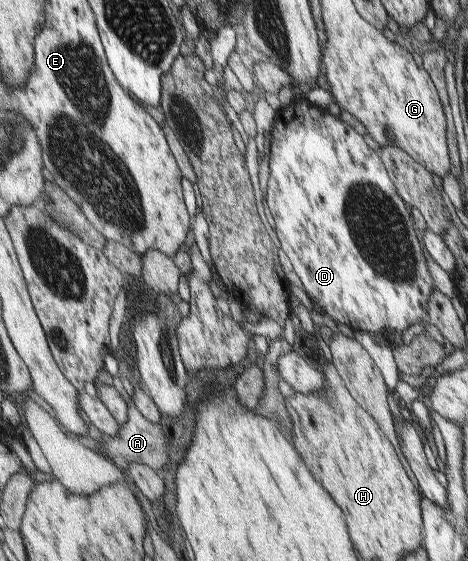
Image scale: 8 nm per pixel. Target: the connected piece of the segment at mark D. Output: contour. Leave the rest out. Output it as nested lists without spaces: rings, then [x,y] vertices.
[[[304,100],[292,101],[288,106],[282,106],[277,111],[270,135],[270,164],[265,202],[269,215],[272,215],[273,228],[276,229],[277,236],[280,235],[281,245],[284,241],[284,255],[288,257],[294,273],[298,275],[306,295],[320,307],[328,322],[342,323],[352,331],[366,331],[366,336],[371,333],[380,333],[380,337],[384,337],[387,333],[401,333],[406,336],[408,329],[412,329],[412,325],[426,319],[430,295],[436,291],[436,287],[425,264],[424,253],[428,255],[428,252],[423,246],[424,236],[414,224],[412,205],[404,203],[402,197],[397,194],[390,177],[386,175],[384,163],[380,161],[380,152],[376,153],[376,149],[372,149],[372,141],[368,141],[368,137],[364,137],[360,129],[353,129],[352,125],[348,125],[348,121],[342,121],[332,116],[332,113],[327,112],[326,109]]]

